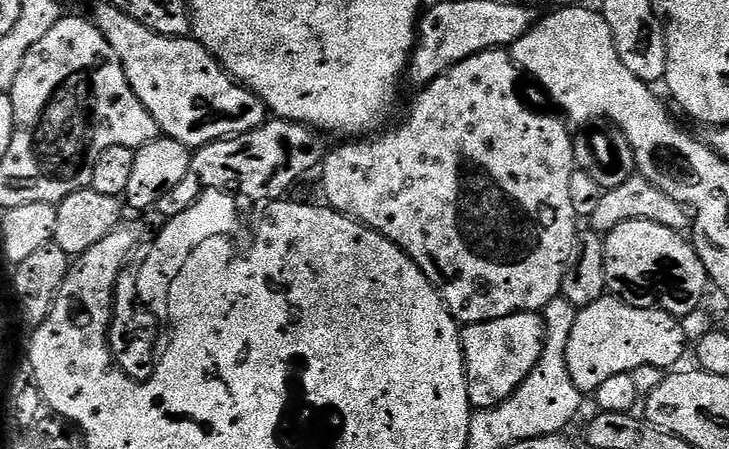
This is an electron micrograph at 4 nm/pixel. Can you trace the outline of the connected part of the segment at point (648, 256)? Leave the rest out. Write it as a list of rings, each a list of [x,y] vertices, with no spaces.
[[[635,220],[614,226],[604,236],[606,282],[608,292],[620,297],[630,306],[657,308],[683,318],[705,302],[704,291],[710,288],[708,271],[687,235],[658,226],[658,222]]]

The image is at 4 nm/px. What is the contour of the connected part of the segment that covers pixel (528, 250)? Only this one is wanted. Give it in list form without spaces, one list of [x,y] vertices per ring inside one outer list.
[[[492,48],[488,52],[474,54],[434,78],[434,82],[423,85],[417,91],[420,93],[412,104],[412,113],[397,128],[389,127],[371,138],[341,143],[344,144],[341,148],[336,148],[333,152],[331,149],[325,155],[322,171],[319,173],[324,196],[328,199],[324,199],[327,207],[331,208],[333,213],[349,216],[350,219],[365,224],[367,228],[373,228],[378,234],[398,245],[403,252],[407,252],[408,257],[420,267],[422,274],[426,274],[428,280],[434,281],[453,318],[464,326],[506,318],[519,312],[540,312],[551,300],[561,295],[564,273],[568,271],[570,261],[578,248],[578,217],[570,199],[570,178],[578,170],[573,133],[568,133],[569,125],[559,115],[547,116],[544,112],[535,112],[520,97],[520,76],[522,77],[521,69],[507,51]]]

